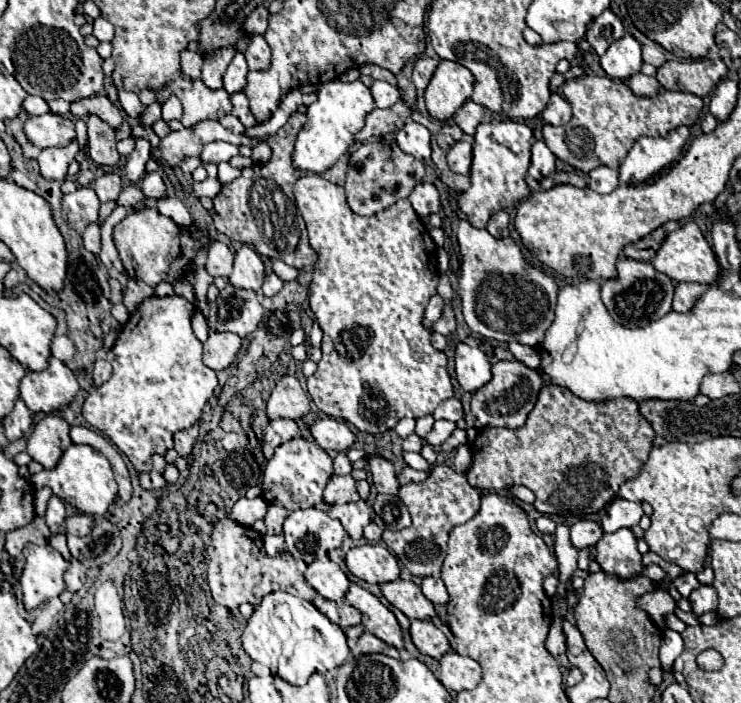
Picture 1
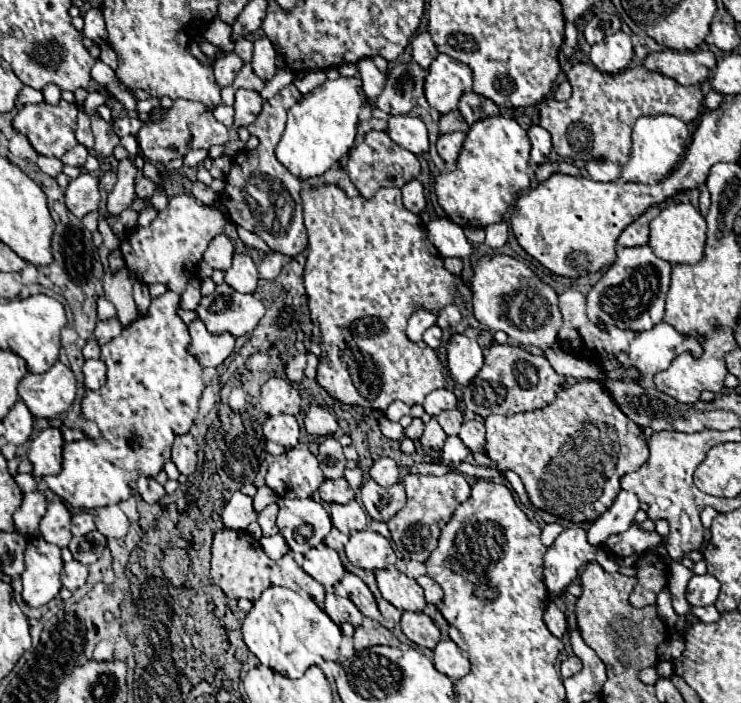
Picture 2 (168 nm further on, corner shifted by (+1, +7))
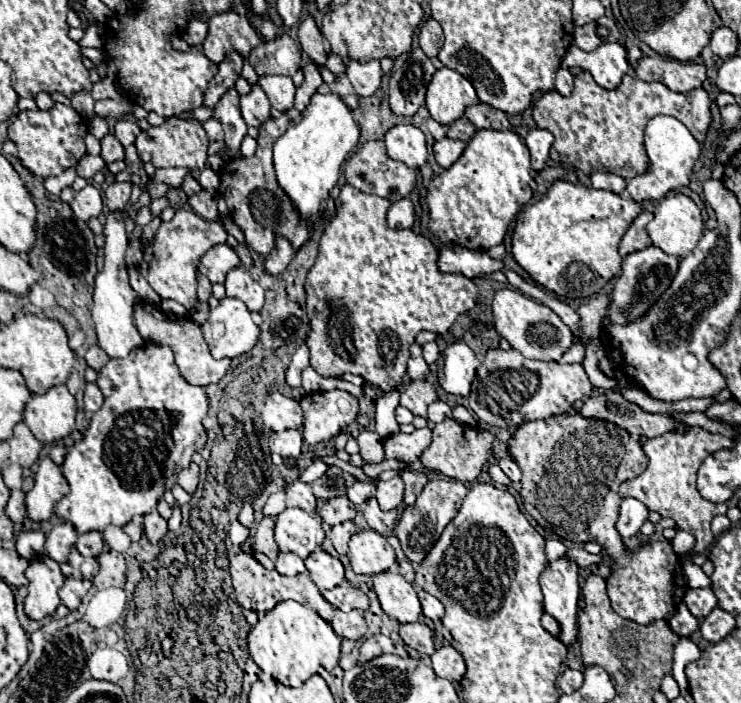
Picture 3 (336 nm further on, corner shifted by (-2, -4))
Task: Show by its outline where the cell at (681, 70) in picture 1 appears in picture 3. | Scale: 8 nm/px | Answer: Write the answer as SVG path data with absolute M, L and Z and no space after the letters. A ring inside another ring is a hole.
M643 56L635 66L635 76L645 82L663 82L673 92L689 92L693 88L699 88L707 78L703 64L683 64L679 60L661 56Z

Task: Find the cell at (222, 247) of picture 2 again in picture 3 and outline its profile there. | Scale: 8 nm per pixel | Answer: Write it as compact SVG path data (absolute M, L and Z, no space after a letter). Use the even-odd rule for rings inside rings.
M217 244L209 248L199 260L199 272L205 274L211 282L225 282L229 270L239 266L239 256L229 244Z

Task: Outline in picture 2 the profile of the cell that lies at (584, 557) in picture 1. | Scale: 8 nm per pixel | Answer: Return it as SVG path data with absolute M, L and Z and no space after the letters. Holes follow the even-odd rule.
M620 491L614 499L612 507L604 511L587 531L587 540L590 545L602 545L610 535L626 531L634 523L634 515L640 509L640 501L630 491Z

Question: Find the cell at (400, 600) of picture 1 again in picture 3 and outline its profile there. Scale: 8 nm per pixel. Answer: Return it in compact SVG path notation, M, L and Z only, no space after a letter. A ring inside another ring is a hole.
M379 572L373 576L373 588L387 616L405 622L417 622L421 618L421 604L413 584L409 584L397 572Z

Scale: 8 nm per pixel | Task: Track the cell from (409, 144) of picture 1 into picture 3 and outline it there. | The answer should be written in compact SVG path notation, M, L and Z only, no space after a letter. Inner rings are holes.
M397 124L385 134L387 154L409 168L421 168L427 162L425 134L413 124Z

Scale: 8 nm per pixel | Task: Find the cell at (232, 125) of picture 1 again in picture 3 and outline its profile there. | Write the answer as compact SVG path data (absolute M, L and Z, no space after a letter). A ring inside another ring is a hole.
M215 118L205 120L205 122L203 122L203 130L207 132L209 142L219 142L219 144L223 144L223 126L221 126Z

